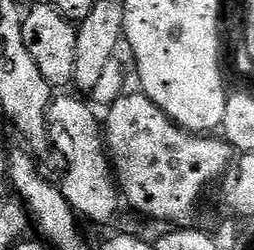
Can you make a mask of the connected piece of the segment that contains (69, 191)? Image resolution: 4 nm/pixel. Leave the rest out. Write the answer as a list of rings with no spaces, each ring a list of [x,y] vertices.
[[[70,95],[55,96],[46,116],[51,148],[64,159],[67,173],[60,180],[62,194],[83,220],[106,223],[122,208],[122,196],[113,174],[105,138],[98,116],[80,99]]]

